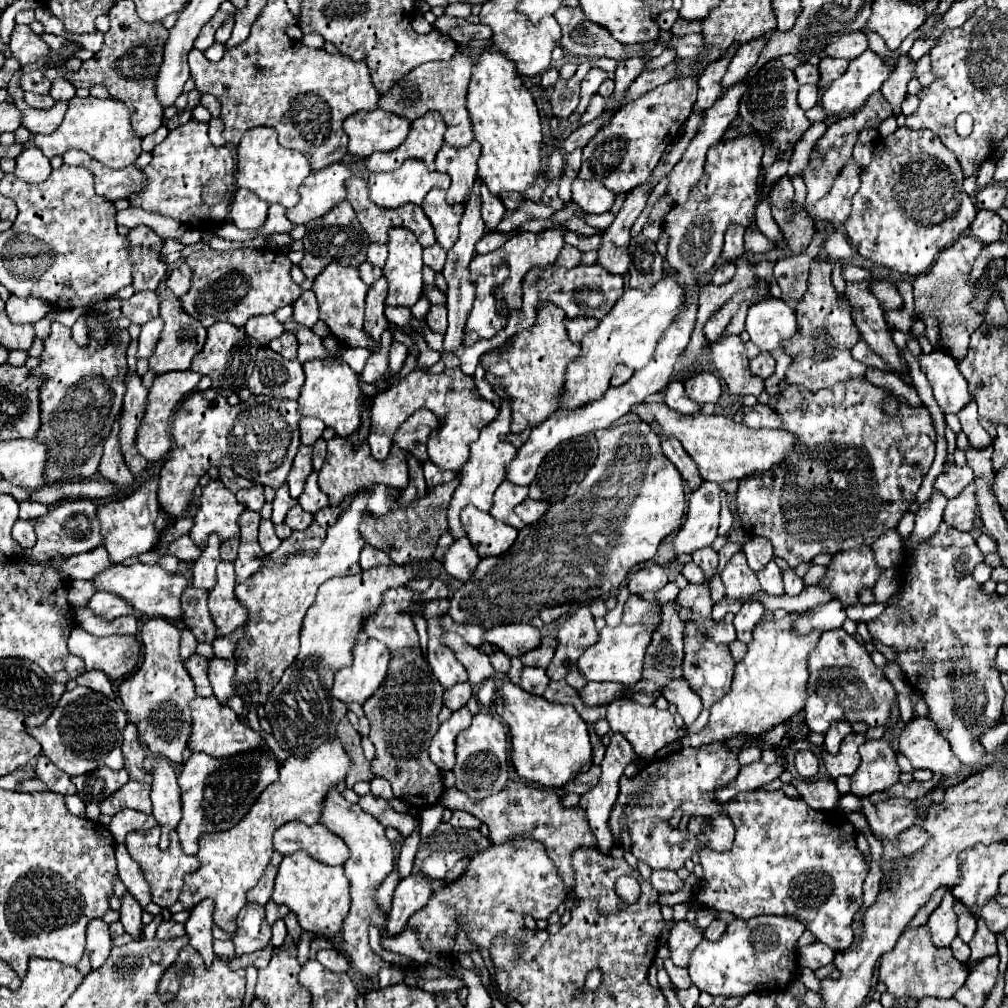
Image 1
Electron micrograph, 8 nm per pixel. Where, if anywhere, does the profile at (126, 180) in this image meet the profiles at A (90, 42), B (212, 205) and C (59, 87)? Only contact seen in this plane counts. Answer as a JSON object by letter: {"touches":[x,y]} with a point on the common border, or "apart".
{"A":"apart","B":{"touches":[141,188]},"C":"apart"}

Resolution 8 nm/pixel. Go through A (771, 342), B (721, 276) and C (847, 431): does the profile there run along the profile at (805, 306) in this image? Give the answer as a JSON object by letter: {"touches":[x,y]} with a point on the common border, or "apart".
{"A":{"touches":[797,328]},"B":"apart","C":{"touches":[826,387]}}

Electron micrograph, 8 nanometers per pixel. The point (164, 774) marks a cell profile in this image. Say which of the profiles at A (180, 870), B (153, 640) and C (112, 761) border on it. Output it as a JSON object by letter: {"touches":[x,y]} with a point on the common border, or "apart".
{"A":{"touches":[160,837]},"B":{"touches":[162,755]},"C":"apart"}

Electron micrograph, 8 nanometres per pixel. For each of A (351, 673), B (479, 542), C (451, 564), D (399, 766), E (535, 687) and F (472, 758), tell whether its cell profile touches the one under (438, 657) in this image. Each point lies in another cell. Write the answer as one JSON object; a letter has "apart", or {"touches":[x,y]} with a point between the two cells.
{"A":"apart","B":"apart","C":"apart","D":{"touches":[435,675]},"E":"apart","F":"apart"}

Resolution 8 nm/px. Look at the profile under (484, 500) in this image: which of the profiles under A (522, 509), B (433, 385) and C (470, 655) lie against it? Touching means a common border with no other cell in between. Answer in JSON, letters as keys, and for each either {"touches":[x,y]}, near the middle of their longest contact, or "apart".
{"A":"apart","B":{"touches":[477,439]},"C":"apart"}

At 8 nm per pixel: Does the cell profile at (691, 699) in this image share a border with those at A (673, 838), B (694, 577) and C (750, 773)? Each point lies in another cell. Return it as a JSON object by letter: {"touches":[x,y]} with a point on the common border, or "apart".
{"A":"apart","B":"apart","C":"apart"}

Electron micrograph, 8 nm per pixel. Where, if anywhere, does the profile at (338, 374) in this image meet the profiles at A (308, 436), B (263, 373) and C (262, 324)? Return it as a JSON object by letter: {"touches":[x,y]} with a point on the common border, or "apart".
{"A":{"touches":[316,417]},"B":{"touches":[303,382]},"C":"apart"}

